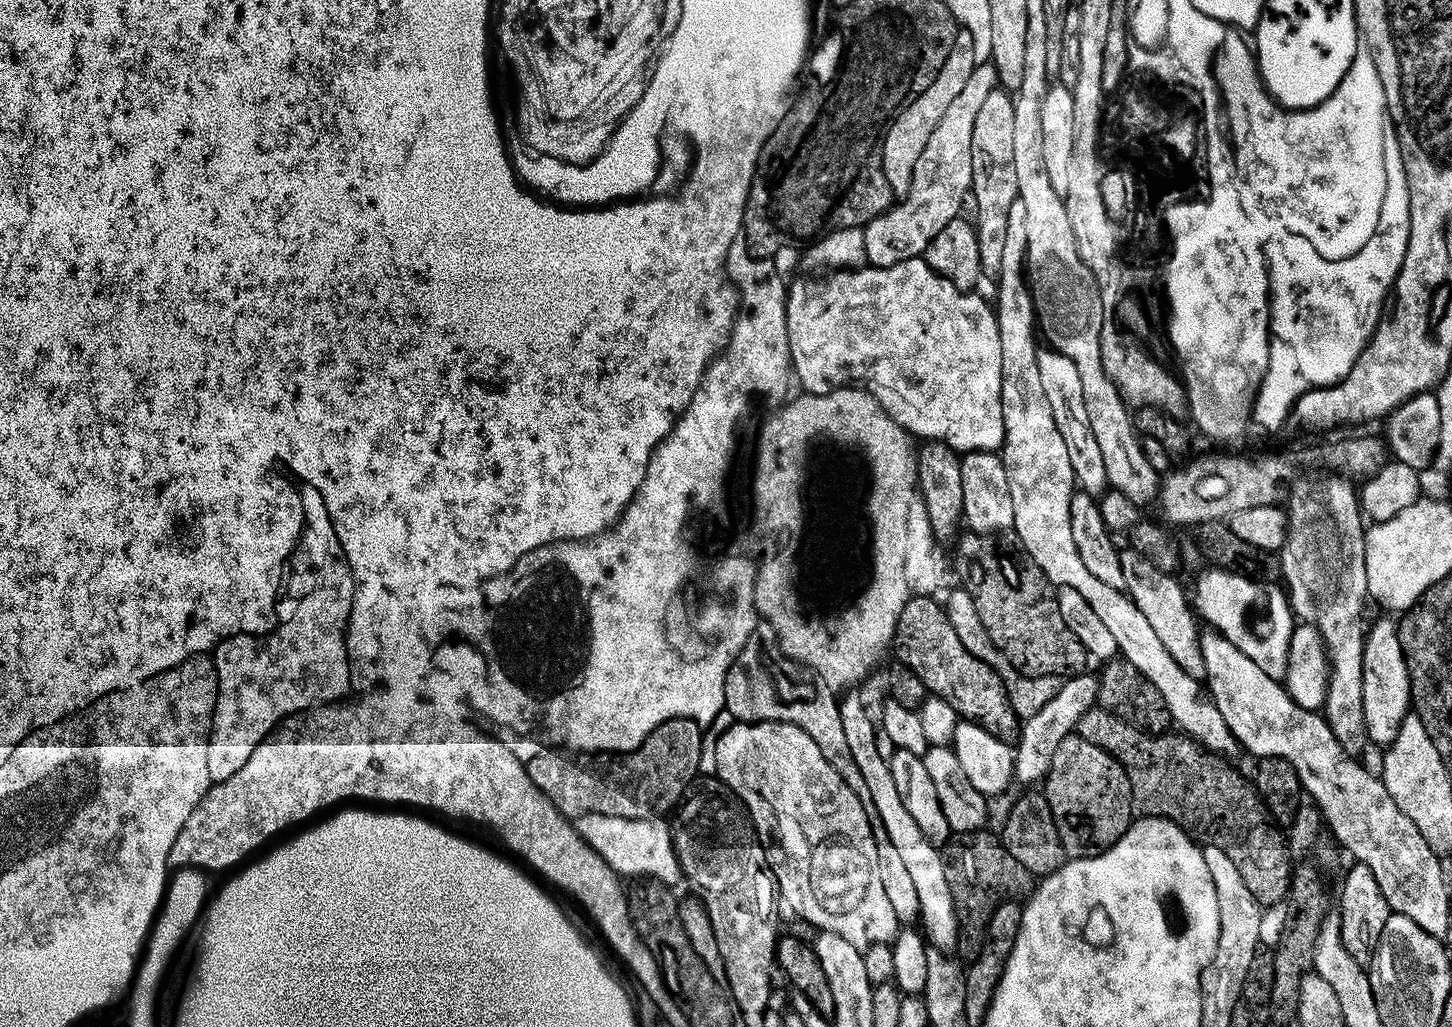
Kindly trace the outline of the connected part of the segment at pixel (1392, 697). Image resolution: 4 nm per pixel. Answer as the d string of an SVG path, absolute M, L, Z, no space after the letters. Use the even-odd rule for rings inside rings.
M1390 618L1378 621L1372 628L1369 627L1365 637L1364 658L1363 658L1363 712L1365 735L1367 739L1372 741L1382 748L1392 744L1407 716L1410 708L1410 685L1408 675L1406 674L1405 662L1401 659L1402 647L1397 641L1396 624Z

